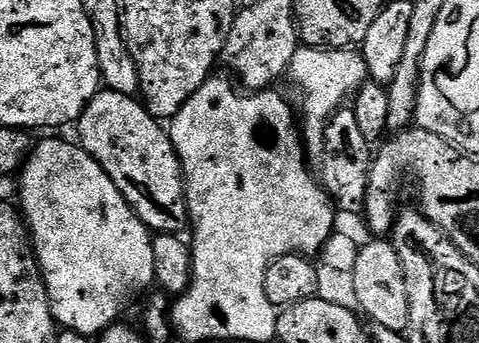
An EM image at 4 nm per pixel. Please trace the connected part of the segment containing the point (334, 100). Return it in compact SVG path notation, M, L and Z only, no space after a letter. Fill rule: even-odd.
M301 45L294 53L290 68L290 79L296 82L300 95L304 98L302 111L302 142L309 156L324 154L324 130L335 111L353 98L361 85L368 79L364 56L356 49L321 49Z

